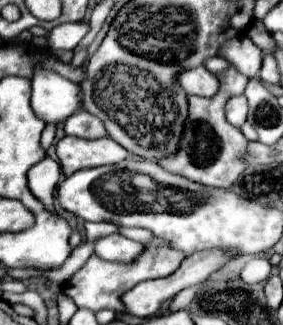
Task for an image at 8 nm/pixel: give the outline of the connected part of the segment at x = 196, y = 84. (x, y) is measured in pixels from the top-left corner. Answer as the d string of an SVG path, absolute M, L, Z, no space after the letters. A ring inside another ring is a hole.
M203 66L193 70L183 70L179 74L179 84L187 94L195 94L195 96L211 98L219 92L219 78Z

